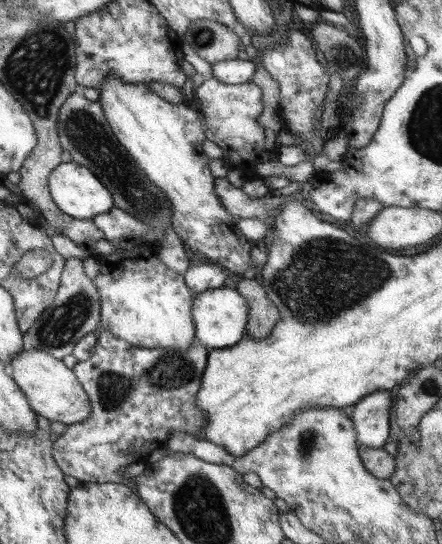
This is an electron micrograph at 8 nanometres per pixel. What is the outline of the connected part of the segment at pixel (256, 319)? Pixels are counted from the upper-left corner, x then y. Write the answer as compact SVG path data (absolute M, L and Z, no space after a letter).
M253 275L242 276L236 291L248 306L246 334L255 340L266 339L280 321L279 309L268 299L261 281Z

